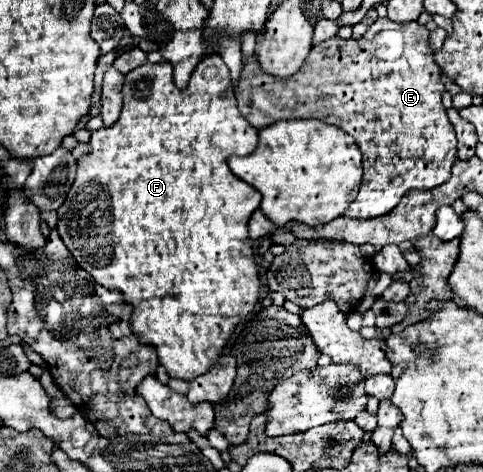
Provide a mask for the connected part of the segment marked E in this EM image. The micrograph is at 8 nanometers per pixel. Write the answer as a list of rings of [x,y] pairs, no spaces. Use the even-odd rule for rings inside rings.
[[[378,18],[360,40],[342,40],[332,36],[314,46],[302,64],[302,70],[286,82],[270,78],[258,70],[258,62],[252,56],[242,68],[242,78],[234,90],[240,114],[256,128],[266,128],[276,120],[288,118],[318,118],[334,124],[356,138],[364,156],[364,178],[356,200],[346,208],[346,218],[378,218],[398,206],[402,196],[410,190],[432,190],[450,178],[450,170],[456,156],[456,134],[442,106],[442,70],[432,58],[429,46],[430,32],[418,22],[406,26]]]

